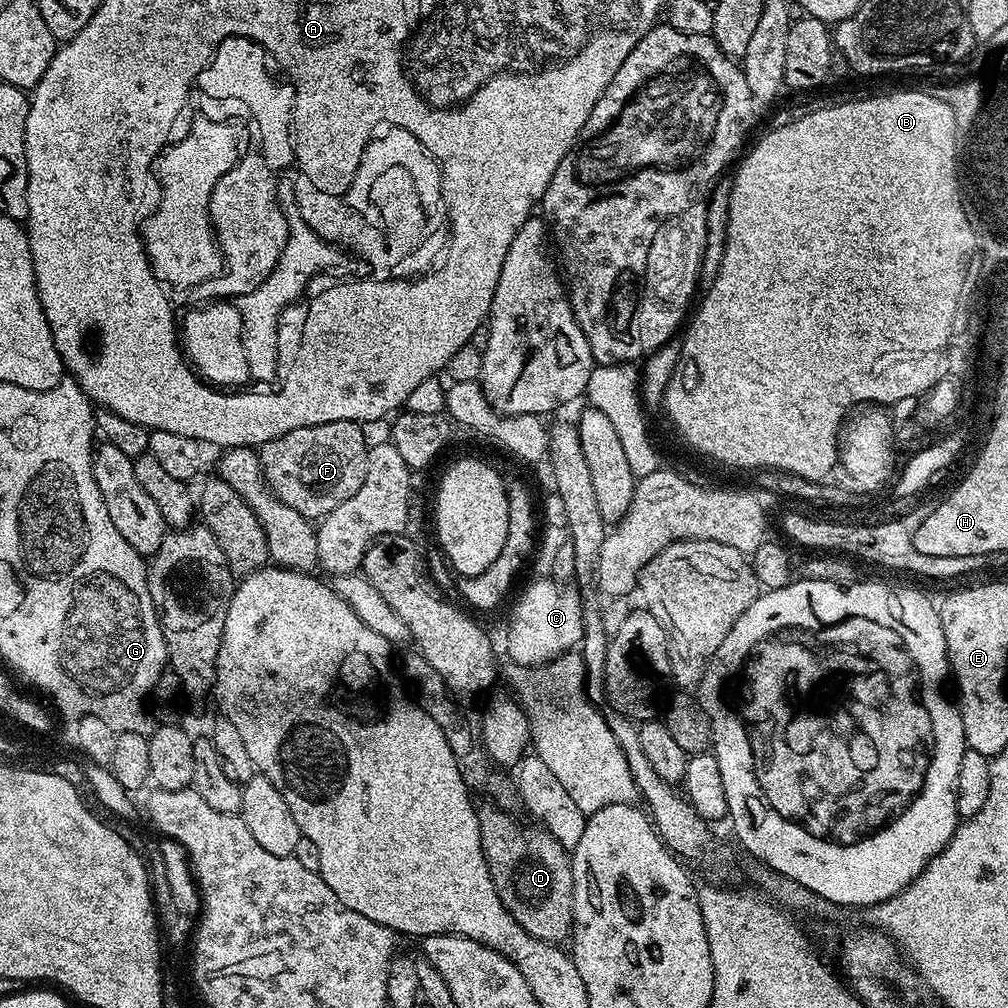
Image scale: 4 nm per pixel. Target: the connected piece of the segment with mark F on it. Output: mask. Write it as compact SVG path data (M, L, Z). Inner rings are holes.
M355 420L326 422L290 430L290 434L282 434L258 448L268 489L283 504L290 506L290 510L298 510L298 514L313 522L330 514L334 506L346 502L346 498L362 486L362 478L366 478L368 450L360 424Z

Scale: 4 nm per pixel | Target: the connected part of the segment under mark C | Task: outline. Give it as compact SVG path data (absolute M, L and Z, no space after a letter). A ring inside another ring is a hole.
M551 578L536 580L524 588L524 593L516 600L512 608L512 617L508 620L508 656L516 664L539 666L550 660L563 656L565 652L575 649L584 638L584 618L586 608L580 605L580 596L572 586L561 586Z

